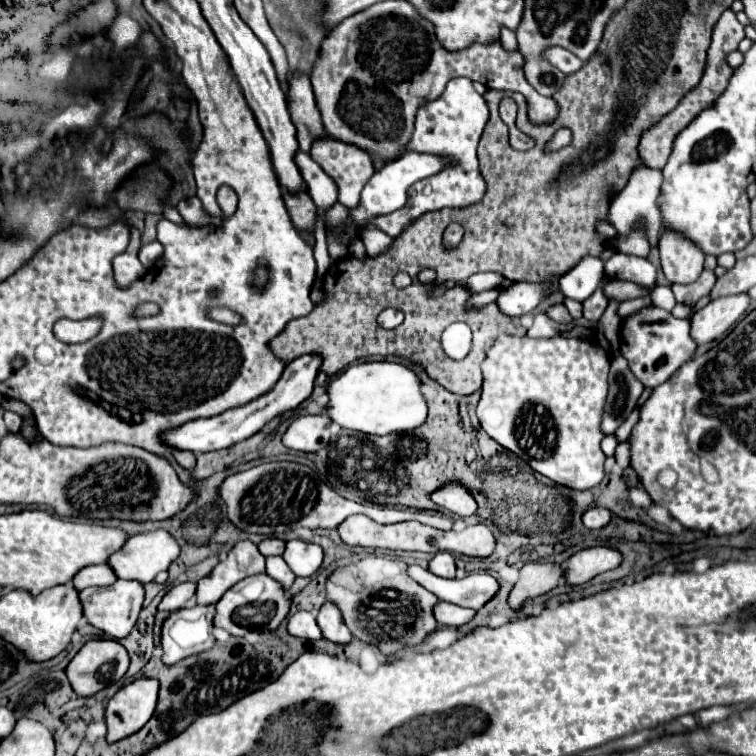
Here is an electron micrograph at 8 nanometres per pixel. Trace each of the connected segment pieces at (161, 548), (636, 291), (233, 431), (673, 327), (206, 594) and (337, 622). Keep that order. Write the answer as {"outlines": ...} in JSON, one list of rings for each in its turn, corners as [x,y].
{"outlines":[[[[164,528],[142,532],[128,538],[126,546],[108,558],[118,578],[152,582],[158,572],[168,570],[168,566],[180,556],[180,546]]],[[[612,280],[608,284],[604,284],[604,292],[608,298],[618,298],[620,302],[630,300],[630,298],[638,298],[638,296],[646,296],[652,290],[640,290],[640,286],[634,286],[634,282],[624,282],[624,280]]],[[[300,356],[296,358],[294,362],[290,362],[290,366],[284,368],[280,380],[266,392],[262,394],[260,398],[244,404],[244,406],[238,406],[238,408],[232,408],[224,414],[218,414],[218,416],[212,416],[212,418],[204,418],[204,420],[192,420],[192,422],[186,422],[184,426],[178,426],[174,430],[168,430],[162,434],[162,440],[172,446],[172,448],[178,448],[178,450],[192,450],[194,454],[200,454],[200,452],[214,452],[214,450],[222,450],[222,448],[230,448],[242,440],[248,440],[250,436],[254,436],[256,432],[260,432],[268,422],[272,422],[274,418],[282,416],[284,412],[290,412],[290,410],[296,410],[310,394],[312,394],[312,388],[314,388],[314,378],[318,374],[318,368],[320,368],[320,356]]],[[[642,308],[634,312],[620,330],[620,352],[630,364],[636,378],[650,388],[664,384],[682,364],[692,360],[698,344],[690,334],[690,322],[674,318],[662,308]]],[[[250,540],[238,542],[228,552],[228,558],[216,564],[214,570],[198,582],[196,590],[198,604],[216,604],[222,598],[222,594],[236,582],[244,580],[246,576],[260,574],[264,570],[266,570],[266,558],[260,554],[258,546]]],[[[324,602],[316,620],[326,640],[340,644],[348,644],[352,640],[352,634],[348,626],[344,626],[344,618],[340,616],[340,608],[334,602]]]]}

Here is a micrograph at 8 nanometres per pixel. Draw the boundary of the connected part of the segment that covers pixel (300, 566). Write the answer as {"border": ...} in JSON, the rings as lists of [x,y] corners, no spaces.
{"border":[[[304,540],[286,542],[286,552],[282,556],[296,576],[312,576],[322,564],[322,548]]]}

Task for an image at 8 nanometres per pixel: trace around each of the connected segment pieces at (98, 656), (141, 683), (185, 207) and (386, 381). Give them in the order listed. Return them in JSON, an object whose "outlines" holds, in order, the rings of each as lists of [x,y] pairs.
{"outlines":[[[[88,640],[66,668],[76,694],[94,696],[106,686],[118,682],[130,666],[128,652],[118,640]]],[[[140,678],[120,688],[106,706],[108,742],[122,740],[138,732],[154,714],[160,682],[154,678]]],[[[192,196],[192,198],[184,198],[178,202],[178,212],[180,216],[188,222],[188,224],[206,224],[206,222],[216,222],[214,218],[208,218],[202,210],[202,202],[198,196]]],[[[376,360],[348,366],[328,386],[330,402],[326,414],[342,428],[366,430],[370,434],[402,434],[422,426],[428,418],[428,406],[422,394],[422,382],[410,366]]]]}

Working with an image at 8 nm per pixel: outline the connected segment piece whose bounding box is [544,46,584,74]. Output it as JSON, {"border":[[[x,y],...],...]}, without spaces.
{"border":[[[550,46],[548,50],[544,50],[544,58],[548,58],[550,64],[554,64],[560,70],[564,70],[566,74],[578,72],[584,66],[582,60],[578,60],[574,54],[570,54],[568,50],[564,50],[560,46]]]}

